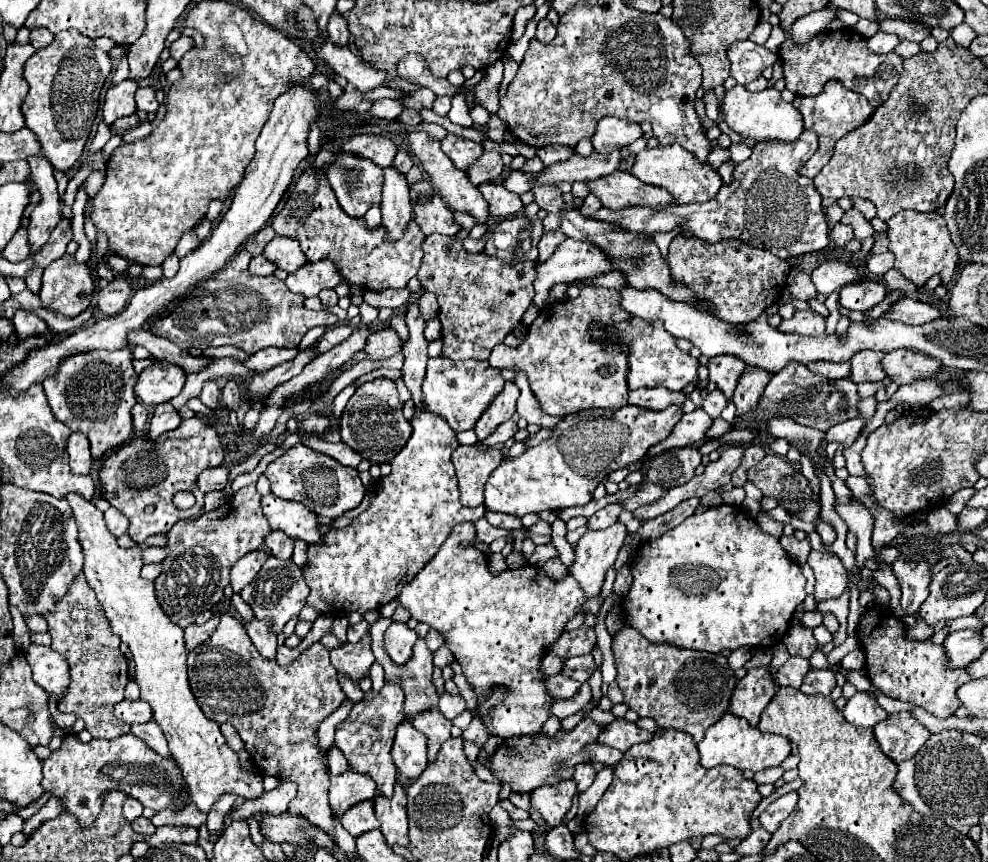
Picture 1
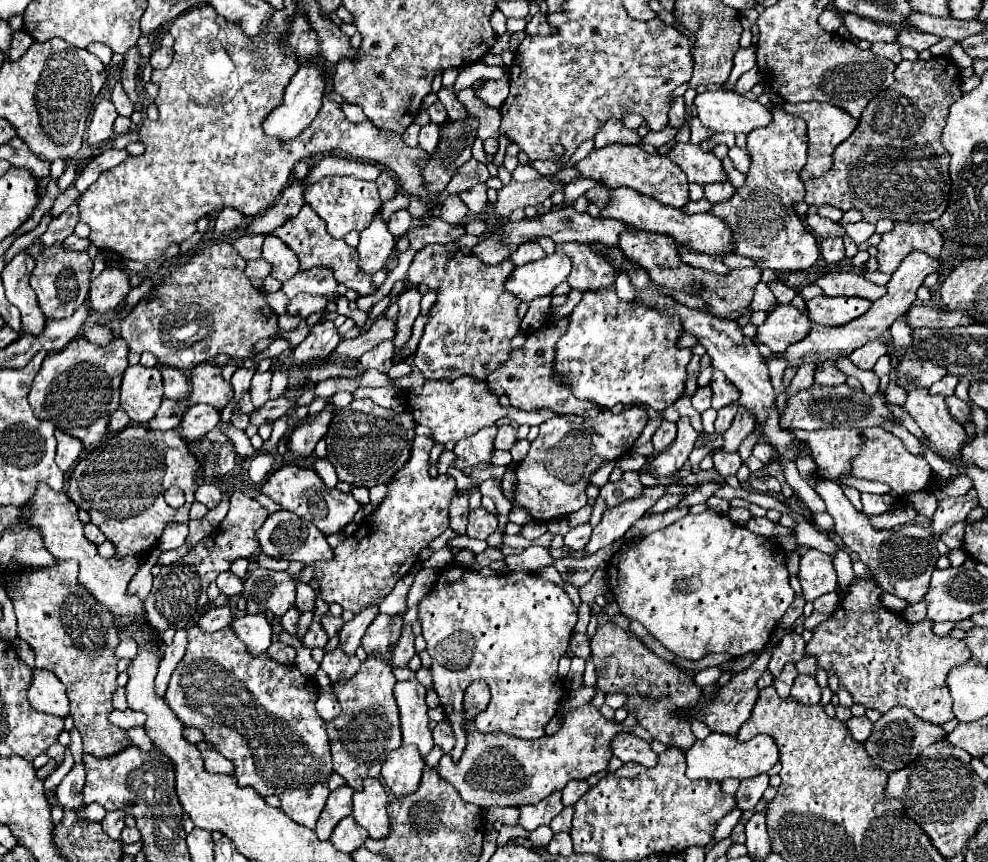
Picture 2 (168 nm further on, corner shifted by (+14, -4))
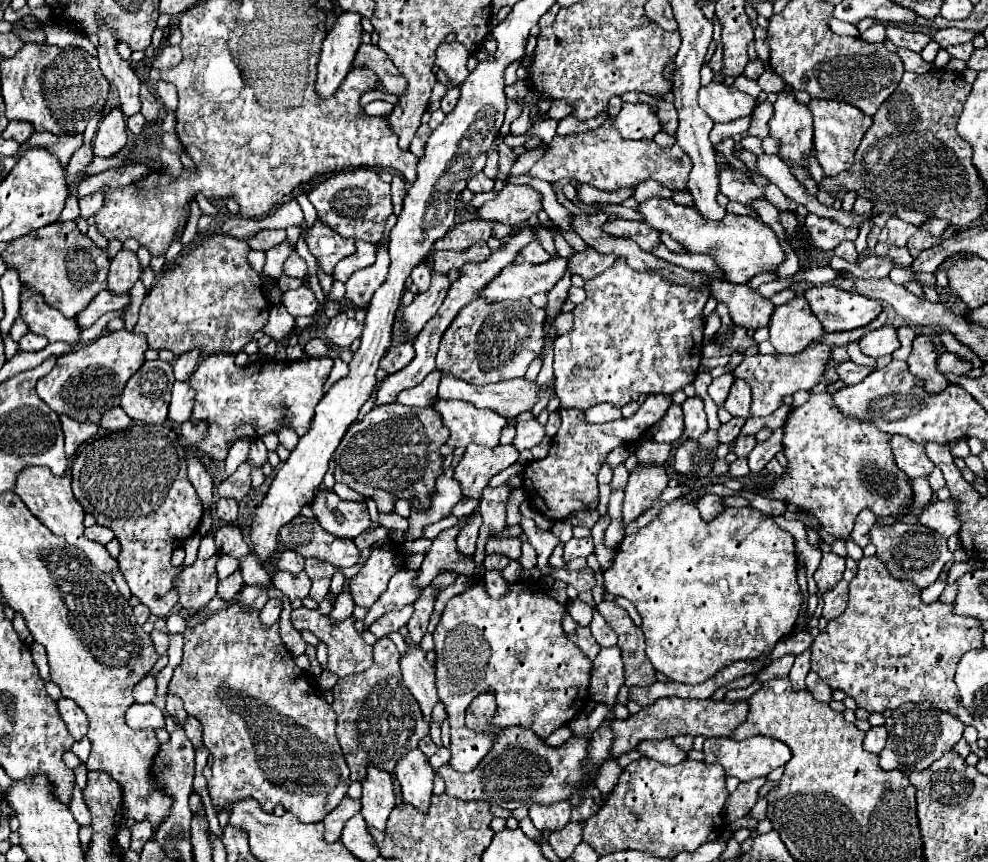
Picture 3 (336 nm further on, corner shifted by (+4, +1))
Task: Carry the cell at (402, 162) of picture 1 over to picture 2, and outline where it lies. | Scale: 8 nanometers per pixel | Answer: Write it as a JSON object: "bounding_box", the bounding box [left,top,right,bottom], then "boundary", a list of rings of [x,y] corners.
{"bounding_box":[376,171,398,201],"boundary":[[[382,171],[380,177],[376,179],[376,185],[378,185],[378,191],[380,191],[380,199],[382,201],[390,201],[390,199],[396,197],[398,187],[396,187],[396,181],[390,177],[390,173]]]}

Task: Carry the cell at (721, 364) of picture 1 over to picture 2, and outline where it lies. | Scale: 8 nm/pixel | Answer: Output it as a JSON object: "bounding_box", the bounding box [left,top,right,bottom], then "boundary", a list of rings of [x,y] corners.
{"bounding_box":[710,371,738,411],"boundary":[[[714,371],[712,383],[710,383],[714,397],[712,397],[712,407],[718,411],[728,405],[738,405],[738,389],[722,375],[722,371]]]}

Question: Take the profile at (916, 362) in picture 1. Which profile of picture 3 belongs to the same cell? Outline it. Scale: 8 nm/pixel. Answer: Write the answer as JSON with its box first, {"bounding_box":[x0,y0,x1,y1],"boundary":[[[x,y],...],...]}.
{"bounding_box":[938,352,972,374],"boundary":[[[944,352],[942,356],[938,356],[938,370],[942,374],[966,374],[972,364],[964,358],[960,358],[958,354],[952,354],[952,352]]]}

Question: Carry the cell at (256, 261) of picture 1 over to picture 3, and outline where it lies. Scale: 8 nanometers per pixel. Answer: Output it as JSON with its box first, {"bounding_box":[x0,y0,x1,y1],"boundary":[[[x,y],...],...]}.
{"bounding_box":[264,242,292,278],"boundary":[[[282,242],[278,244],[276,248],[268,250],[266,252],[266,266],[264,266],[264,272],[270,276],[270,278],[280,278],[282,276],[282,266],[286,262],[286,258],[290,256],[292,252],[292,246],[288,242]]]}

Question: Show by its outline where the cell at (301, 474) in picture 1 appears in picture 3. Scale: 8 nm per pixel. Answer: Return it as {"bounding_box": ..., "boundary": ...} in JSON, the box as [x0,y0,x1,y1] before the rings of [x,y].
{"bounding_box":[310,490,370,538],"boundary":[[[318,490],[316,500],[310,502],[322,528],[338,538],[356,538],[370,526],[368,508],[364,502],[342,500],[332,490]]]}

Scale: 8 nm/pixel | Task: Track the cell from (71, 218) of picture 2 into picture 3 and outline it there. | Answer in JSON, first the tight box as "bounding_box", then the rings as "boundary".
{"bounding_box":[80,192,104,220],"boundary":[[[94,192],[94,194],[80,198],[80,218],[88,220],[90,216],[94,216],[102,208],[102,200],[104,200],[102,192]]]}

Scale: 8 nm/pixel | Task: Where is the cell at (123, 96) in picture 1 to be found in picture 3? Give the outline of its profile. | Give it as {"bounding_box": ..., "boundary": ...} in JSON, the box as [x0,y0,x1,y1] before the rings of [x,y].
{"bounding_box":[94,108,126,156],"boundary":[[[112,108],[102,116],[98,124],[98,132],[94,138],[94,154],[96,156],[112,156],[126,144],[126,122],[120,108]]]}

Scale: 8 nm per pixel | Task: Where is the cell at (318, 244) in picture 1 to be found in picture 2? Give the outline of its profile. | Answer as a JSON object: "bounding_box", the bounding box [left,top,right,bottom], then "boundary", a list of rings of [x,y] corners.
{"bounding_box":[274,205,374,295],"boundary":[[[304,205],[294,219],[286,221],[274,233],[298,255],[302,271],[312,269],[312,267],[330,267],[330,269],[334,269],[336,281],[346,285],[348,289],[354,289],[360,295],[370,295],[374,291],[372,289],[372,277],[362,275],[362,271],[358,271],[358,251],[348,247],[344,241],[332,239],[326,231],[326,223],[322,223],[322,219],[318,219],[318,215],[314,215],[314,211],[310,211],[310,207]]]}

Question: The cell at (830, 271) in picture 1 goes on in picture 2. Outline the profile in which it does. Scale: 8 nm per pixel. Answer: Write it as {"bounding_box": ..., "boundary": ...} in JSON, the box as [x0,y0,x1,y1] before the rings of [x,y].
{"bounding_box":[816,273,886,301],"boundary":[[[828,273],[816,281],[826,295],[848,295],[876,301],[886,293],[886,287],[878,287],[856,273]]]}

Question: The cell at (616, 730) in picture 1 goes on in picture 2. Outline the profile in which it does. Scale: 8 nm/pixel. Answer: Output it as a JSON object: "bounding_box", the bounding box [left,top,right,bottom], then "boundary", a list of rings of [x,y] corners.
{"bounding_box":[614,735,658,767],"boundary":[[[618,735],[614,741],[614,755],[620,761],[634,761],[644,767],[656,767],[658,755],[650,749],[650,743],[636,735]]]}

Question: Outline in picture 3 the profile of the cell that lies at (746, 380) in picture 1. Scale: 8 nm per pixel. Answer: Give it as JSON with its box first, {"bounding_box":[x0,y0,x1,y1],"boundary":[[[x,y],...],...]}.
{"bounding_box":[718,418,744,444],"boundary":[[[732,418],[730,422],[726,422],[726,424],[720,426],[720,430],[718,430],[718,440],[724,442],[724,444],[734,442],[742,426],[744,426],[744,418]]]}

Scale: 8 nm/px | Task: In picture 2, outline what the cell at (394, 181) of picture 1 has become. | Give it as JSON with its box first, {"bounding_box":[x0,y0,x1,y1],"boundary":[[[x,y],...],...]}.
{"bounding_box":[358,215,394,275],"boundary":[[[376,215],[370,227],[366,227],[366,231],[360,233],[358,267],[364,273],[374,275],[386,263],[386,255],[390,255],[392,247],[394,247],[394,237],[390,235],[390,231],[386,231],[386,221],[380,215]]]}

